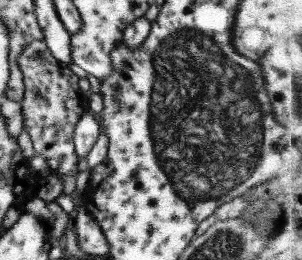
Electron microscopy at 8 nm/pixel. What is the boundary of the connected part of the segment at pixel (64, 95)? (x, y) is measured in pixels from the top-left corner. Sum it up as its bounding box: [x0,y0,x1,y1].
[17,40,88,177]

